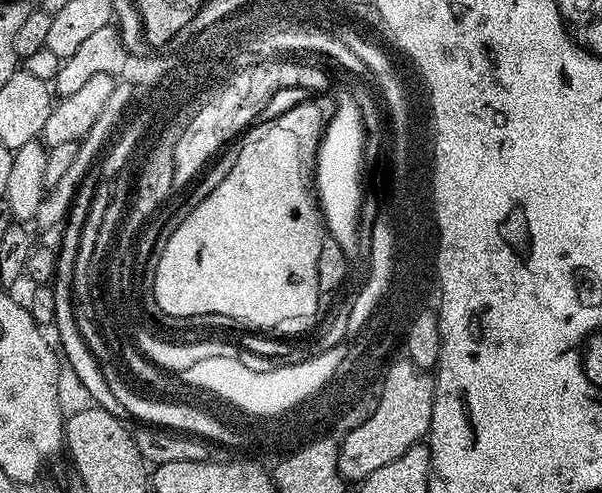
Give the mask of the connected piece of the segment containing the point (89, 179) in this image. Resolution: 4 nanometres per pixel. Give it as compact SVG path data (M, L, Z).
M89 173L85 176L78 186L77 193L73 203L69 206L68 218L63 223L65 236L61 239L61 247L57 254L57 271L53 276L51 286L55 297L55 315L54 324L58 331L59 341L61 342L61 351L63 352L64 362L69 363L75 374L83 381L85 388L91 393L94 404L99 407L109 407L111 403L111 392L109 382L103 375L103 369L100 368L96 358L91 353L87 341L83 341L83 333L79 333L79 327L76 324L76 315L73 312L73 267L75 266L75 257L79 249L79 237L83 233L83 221L87 221L87 209L91 209L91 197L95 193L99 179L95 174Z

